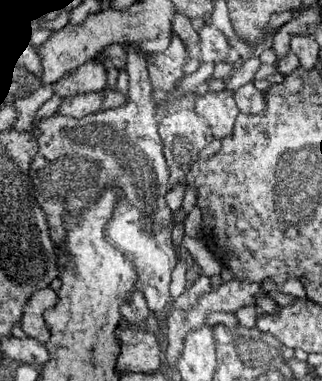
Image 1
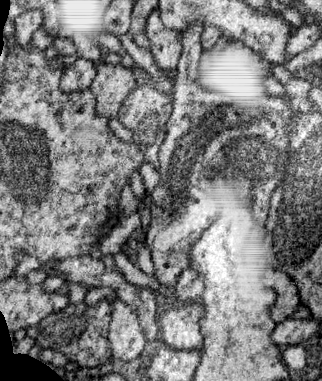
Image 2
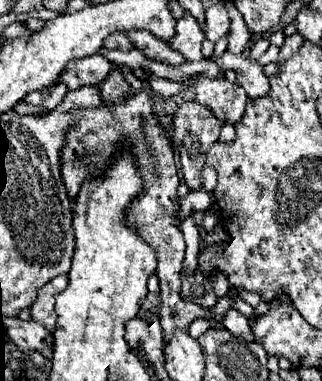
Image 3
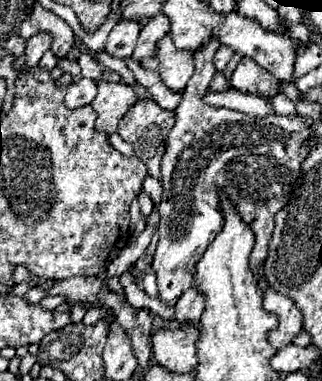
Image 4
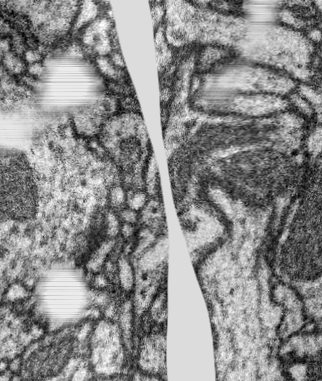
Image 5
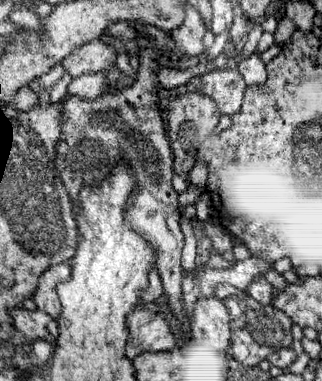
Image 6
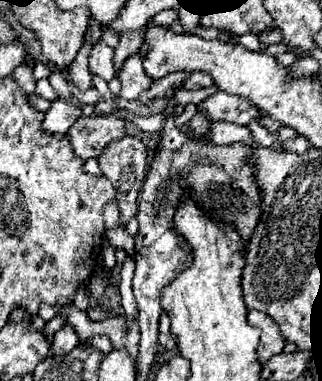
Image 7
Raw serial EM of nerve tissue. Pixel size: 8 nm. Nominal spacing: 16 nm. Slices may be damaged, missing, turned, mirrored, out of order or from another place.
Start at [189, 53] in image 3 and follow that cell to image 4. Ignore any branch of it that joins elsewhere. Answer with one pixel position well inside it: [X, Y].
[176, 63]

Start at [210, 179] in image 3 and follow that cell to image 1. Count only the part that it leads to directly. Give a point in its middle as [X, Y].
[188, 201]

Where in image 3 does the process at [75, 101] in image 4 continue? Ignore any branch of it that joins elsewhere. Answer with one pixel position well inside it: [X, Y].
[249, 75]

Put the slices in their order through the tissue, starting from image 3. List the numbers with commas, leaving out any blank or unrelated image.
3, 7, 6, 5, 1, 2, 4

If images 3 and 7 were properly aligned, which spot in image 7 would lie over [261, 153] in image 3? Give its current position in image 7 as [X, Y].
[55, 187]

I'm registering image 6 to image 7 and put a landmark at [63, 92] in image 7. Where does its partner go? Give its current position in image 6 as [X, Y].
[250, 45]

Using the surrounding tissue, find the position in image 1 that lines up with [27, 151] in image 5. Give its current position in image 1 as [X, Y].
[276, 151]

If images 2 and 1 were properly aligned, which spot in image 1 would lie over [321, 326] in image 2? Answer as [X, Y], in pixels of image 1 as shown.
[0, 344]

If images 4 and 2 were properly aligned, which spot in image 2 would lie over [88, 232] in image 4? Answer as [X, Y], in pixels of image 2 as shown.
[81, 212]

